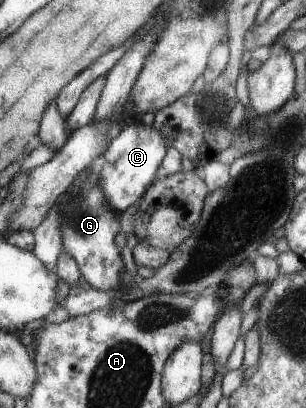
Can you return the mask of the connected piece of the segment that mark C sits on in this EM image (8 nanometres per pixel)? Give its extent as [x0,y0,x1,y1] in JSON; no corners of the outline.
[95,123,166,212]

